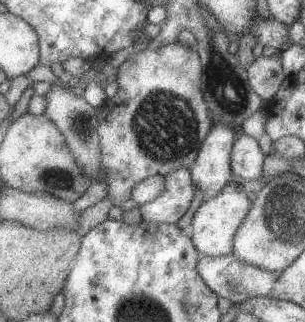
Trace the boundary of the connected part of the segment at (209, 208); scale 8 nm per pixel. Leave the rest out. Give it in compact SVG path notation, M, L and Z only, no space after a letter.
M229 188L219 197L206 199L193 219L192 238L200 251L209 256L235 254L235 238L239 233L239 227L250 214L251 206L251 201L247 199L247 194L241 188Z

